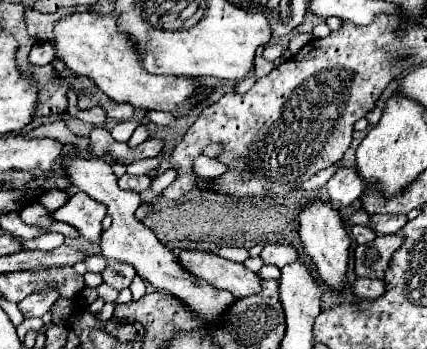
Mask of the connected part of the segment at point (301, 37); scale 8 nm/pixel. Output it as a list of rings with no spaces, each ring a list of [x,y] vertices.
[[[309,33],[295,35],[288,45],[289,52],[292,56],[294,56],[305,46],[305,44],[309,43],[312,39],[313,36]]]

